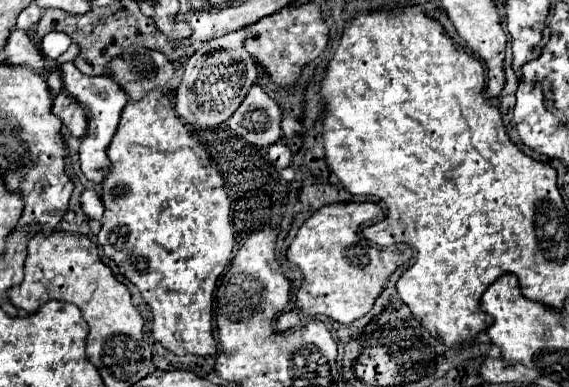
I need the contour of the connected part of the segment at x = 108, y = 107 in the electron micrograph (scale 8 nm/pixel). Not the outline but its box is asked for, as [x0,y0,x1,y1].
[61,63,129,189]

